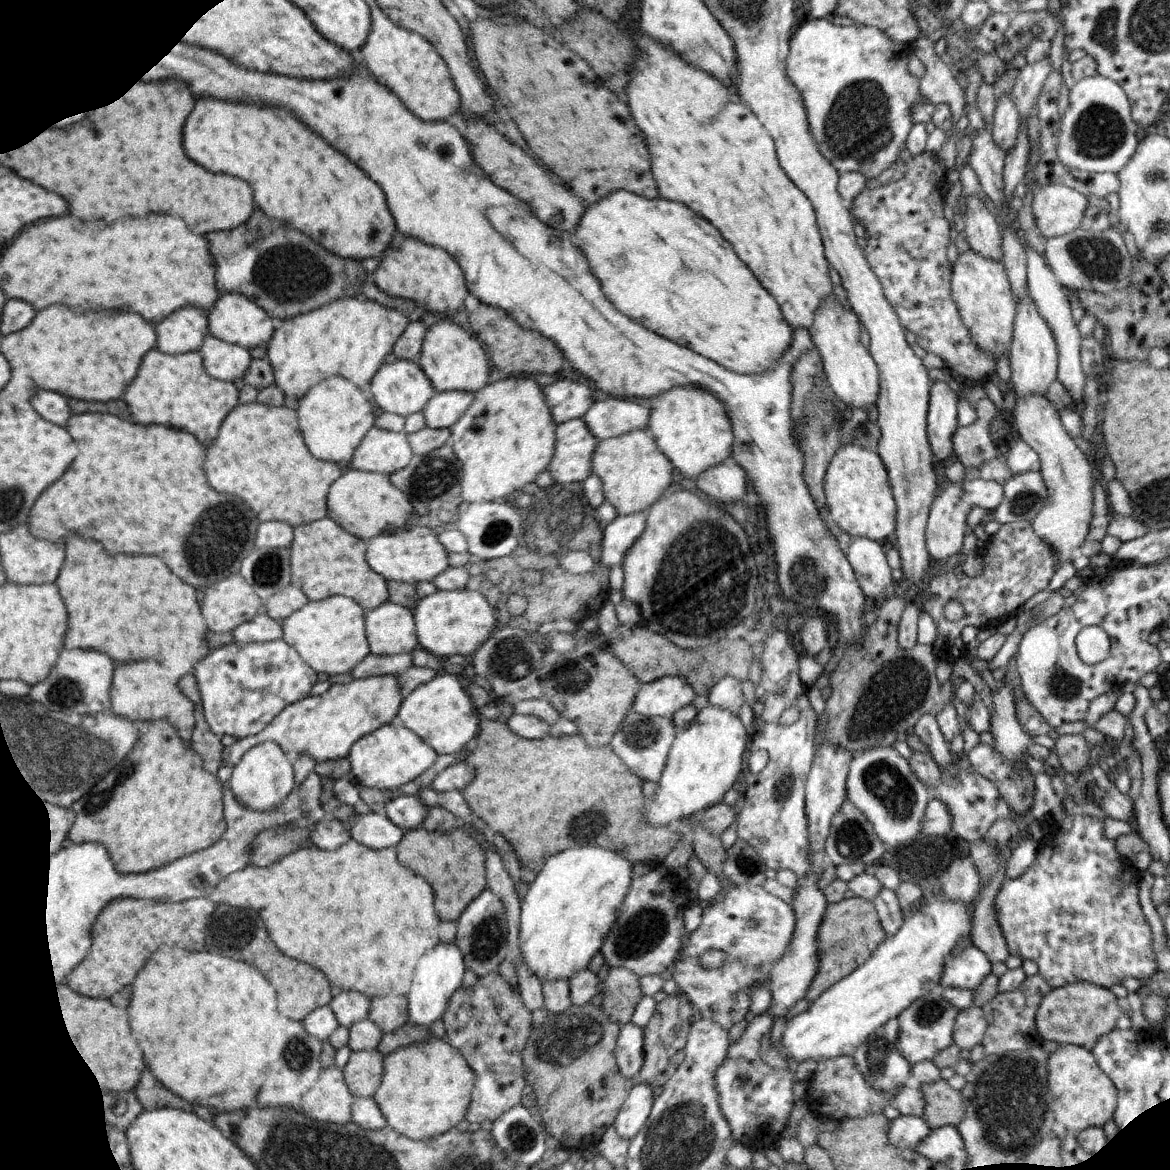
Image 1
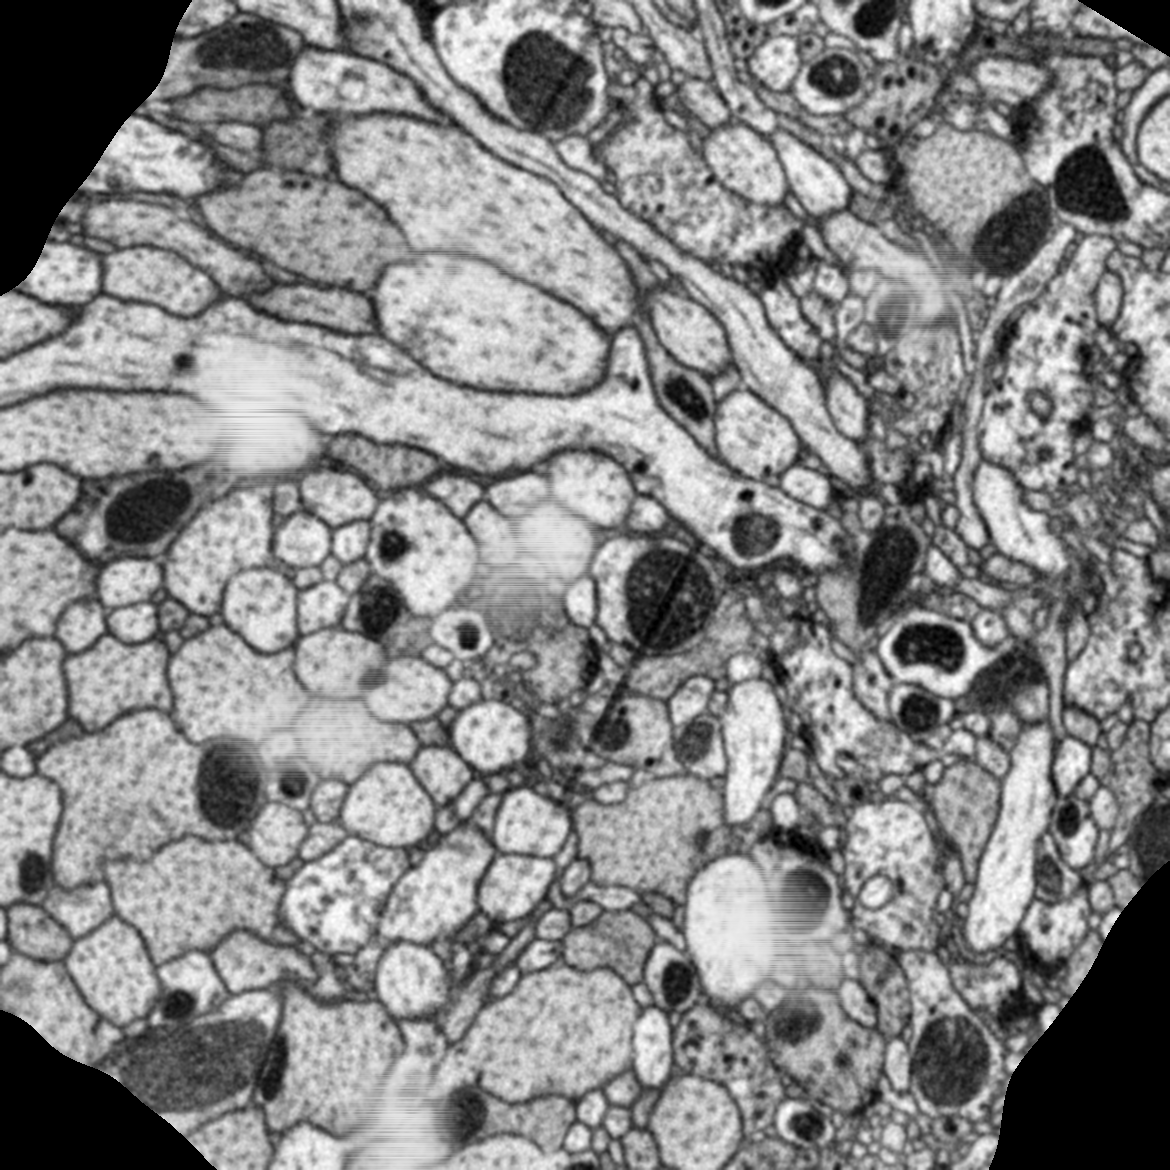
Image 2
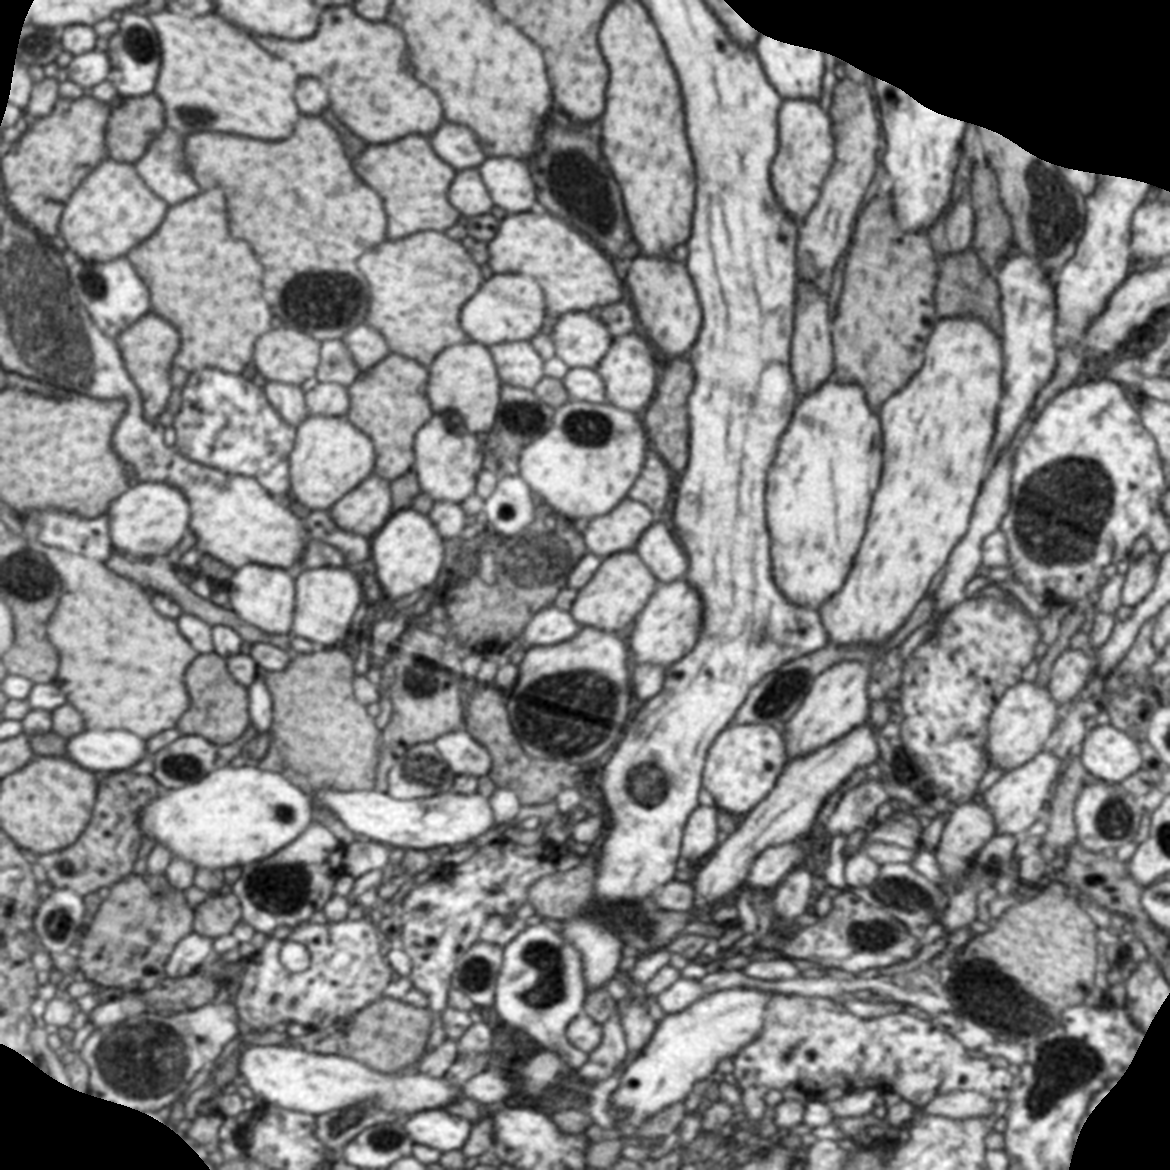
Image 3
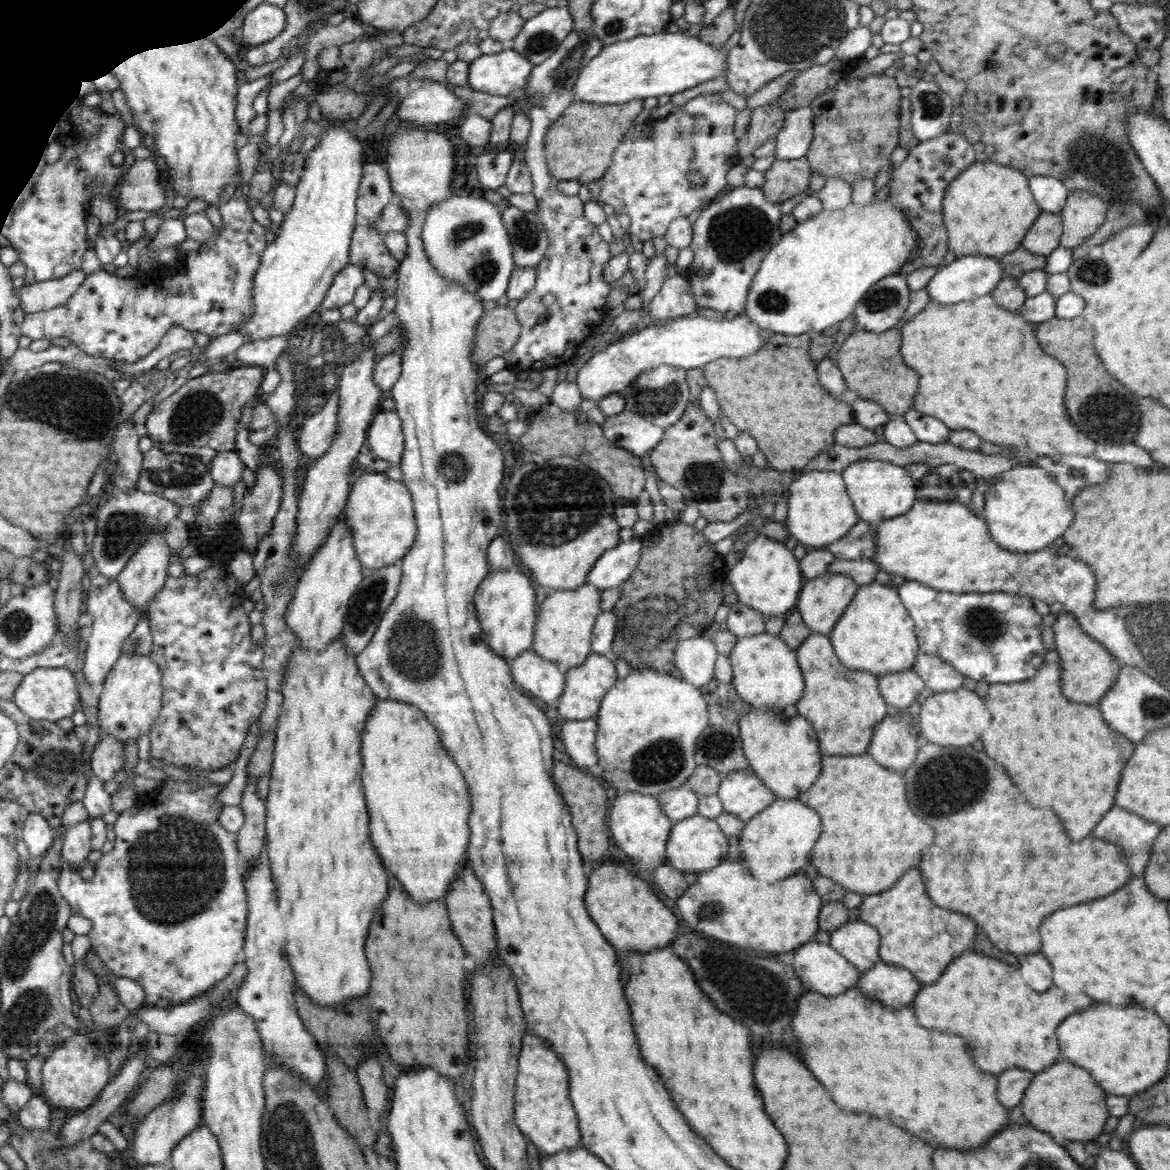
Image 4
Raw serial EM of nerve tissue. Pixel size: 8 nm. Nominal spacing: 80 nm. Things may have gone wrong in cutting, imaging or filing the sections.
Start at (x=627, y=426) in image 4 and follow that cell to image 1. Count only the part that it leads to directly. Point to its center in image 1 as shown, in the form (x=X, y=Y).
(x=660, y=697)

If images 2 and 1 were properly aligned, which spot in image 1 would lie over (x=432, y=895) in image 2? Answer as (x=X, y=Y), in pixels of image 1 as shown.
(x=319, y=725)

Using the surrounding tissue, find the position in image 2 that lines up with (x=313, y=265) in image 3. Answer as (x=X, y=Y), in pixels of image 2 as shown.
(x=190, y=791)

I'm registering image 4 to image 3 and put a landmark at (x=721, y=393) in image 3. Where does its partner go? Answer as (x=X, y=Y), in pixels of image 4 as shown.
(x=548, y=856)

